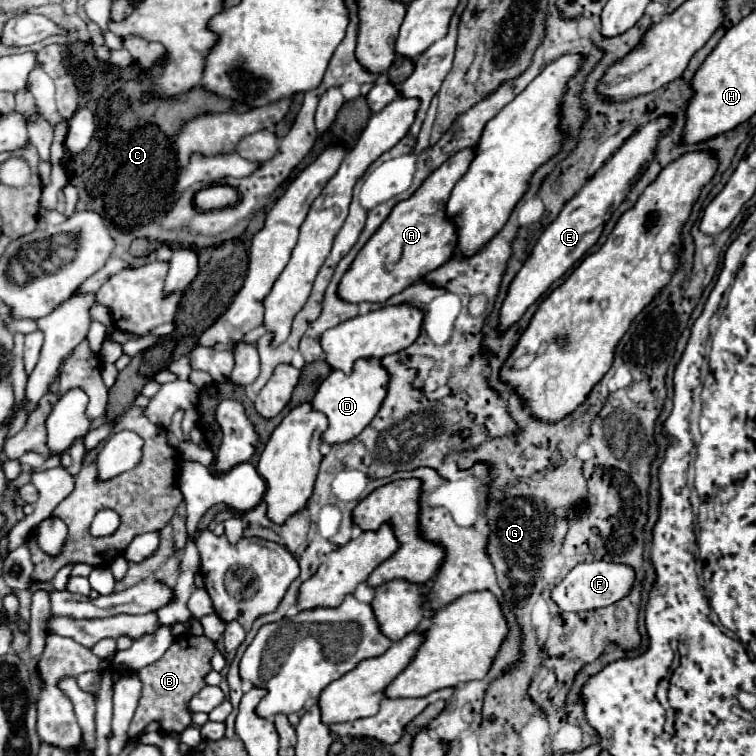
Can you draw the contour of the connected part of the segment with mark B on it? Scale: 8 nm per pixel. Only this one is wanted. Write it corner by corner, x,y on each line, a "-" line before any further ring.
192,633
182,635
176,639
170,649
164,653
164,657
144,669
138,671
142,679
142,697
138,701
136,715
130,723
128,735
134,737
140,729
144,729
152,721
160,721
160,729
164,733
168,731
184,731
192,723
192,713
190,713
190,699
206,685
204,677
212,671
210,659
216,651
216,645
208,637
196,637

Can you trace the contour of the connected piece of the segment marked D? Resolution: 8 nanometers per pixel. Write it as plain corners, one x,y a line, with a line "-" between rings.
360,359
354,365
354,373
346,375
344,371
332,371
318,387
312,405
328,417
328,429
324,433
326,443
346,443
354,439
380,411
384,397
388,393
390,373
380,363
380,359

